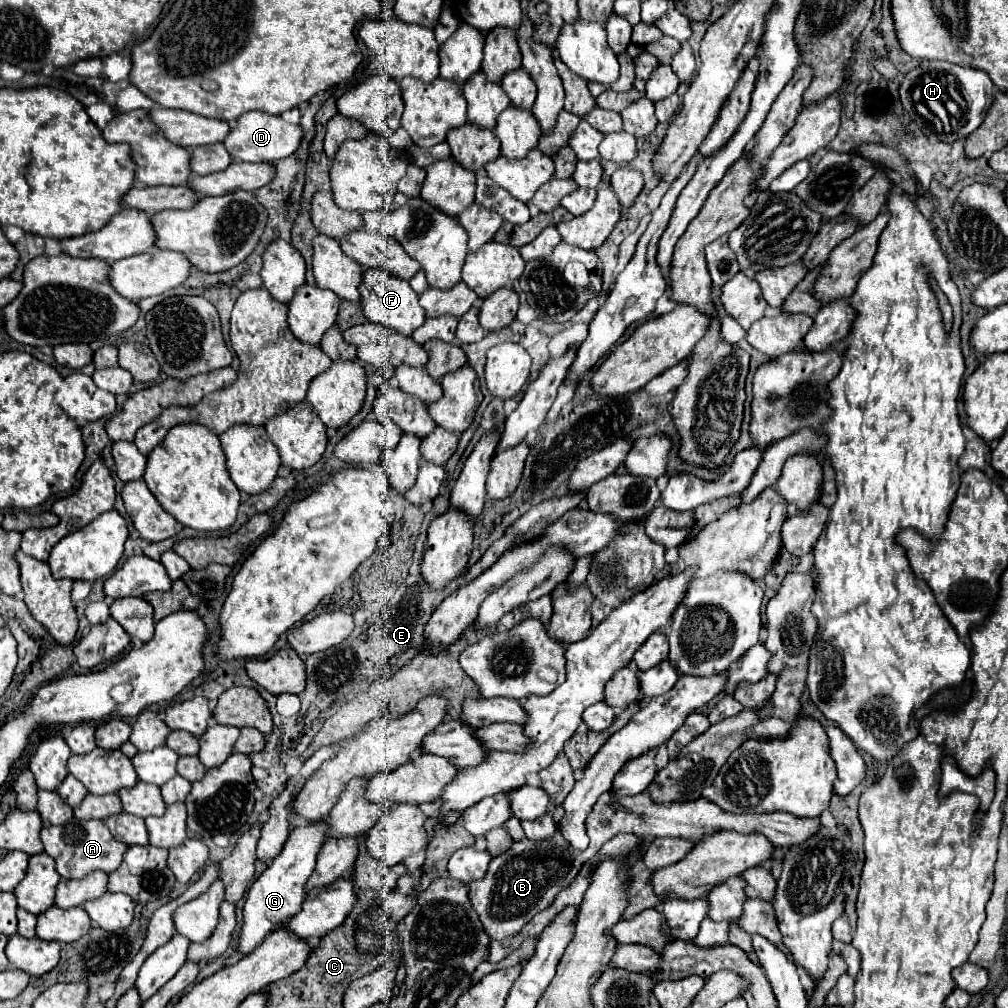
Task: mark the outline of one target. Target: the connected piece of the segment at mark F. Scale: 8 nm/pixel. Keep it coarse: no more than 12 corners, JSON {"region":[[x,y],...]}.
{"region":[[365,268],[363,316],[405,336],[425,310],[409,282]]}

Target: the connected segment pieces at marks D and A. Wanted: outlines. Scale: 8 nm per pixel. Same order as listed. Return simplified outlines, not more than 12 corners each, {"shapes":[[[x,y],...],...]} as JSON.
{"shapes":[[[247,112],[223,144],[233,160],[275,162],[303,138],[297,124]],[[103,820],[45,826],[61,878],[113,872],[127,844]]]}

